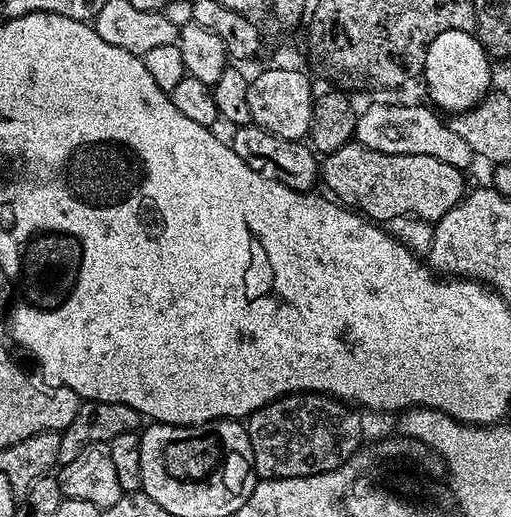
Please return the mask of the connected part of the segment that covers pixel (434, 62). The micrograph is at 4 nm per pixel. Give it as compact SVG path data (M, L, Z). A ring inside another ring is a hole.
M449 28L431 42L425 59L423 81L432 103L438 109L443 108L447 114L465 112L473 108L491 90L492 82L491 57L486 52L473 32L460 32L457 28Z

